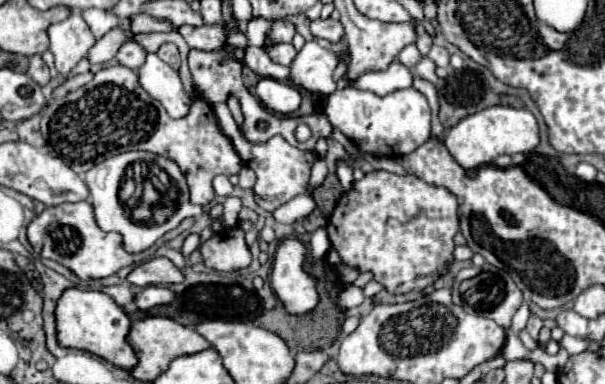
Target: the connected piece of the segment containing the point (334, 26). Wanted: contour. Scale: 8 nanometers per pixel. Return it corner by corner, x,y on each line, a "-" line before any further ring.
332,17
312,21
310,29
312,29
312,35
314,35
314,37
328,39
330,43
338,43
338,41
342,41
342,39
344,39
344,35
346,35
346,33
344,33
342,23
340,23
340,21
334,21

